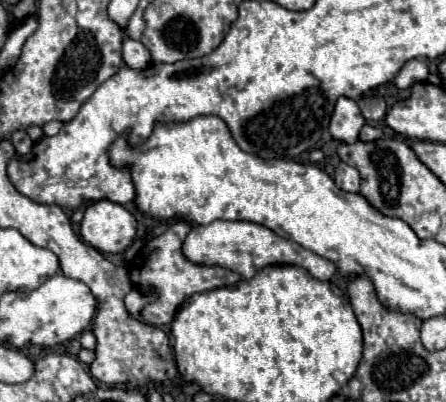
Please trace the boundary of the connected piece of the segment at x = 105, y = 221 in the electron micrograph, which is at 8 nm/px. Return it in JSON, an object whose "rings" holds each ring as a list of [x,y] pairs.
{"rings":[[[96,201],[86,207],[80,233],[98,251],[122,253],[134,241],[136,217],[118,203]]]}

